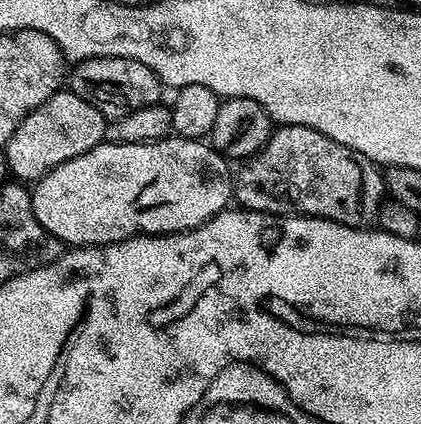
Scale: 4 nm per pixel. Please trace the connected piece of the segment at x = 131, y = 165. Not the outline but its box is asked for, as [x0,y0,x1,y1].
[32,136,233,248]

